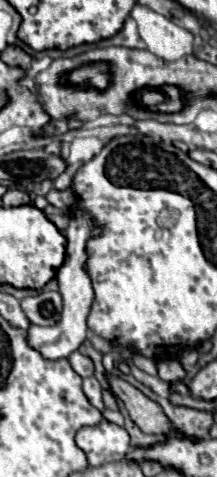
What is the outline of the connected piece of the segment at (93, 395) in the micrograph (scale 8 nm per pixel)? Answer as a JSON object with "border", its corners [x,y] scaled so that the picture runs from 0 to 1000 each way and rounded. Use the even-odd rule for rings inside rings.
{"border":[[[415,788],[415,792],[387,792],[378,813],[387,813],[387,826],[396,826],[396,834],[415,839],[415,847],[442,851],[452,860],[479,860],[479,847],[470,847],[470,809],[461,809],[461,801],[452,801],[433,788]]]}

